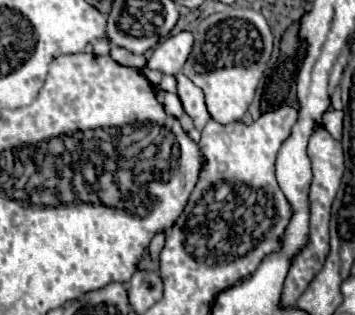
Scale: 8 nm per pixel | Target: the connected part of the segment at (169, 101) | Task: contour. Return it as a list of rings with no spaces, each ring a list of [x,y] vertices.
[[[166,94],[166,100],[164,100],[164,108],[168,114],[180,118],[184,114],[184,108],[182,108],[182,102],[178,100],[176,94]]]

